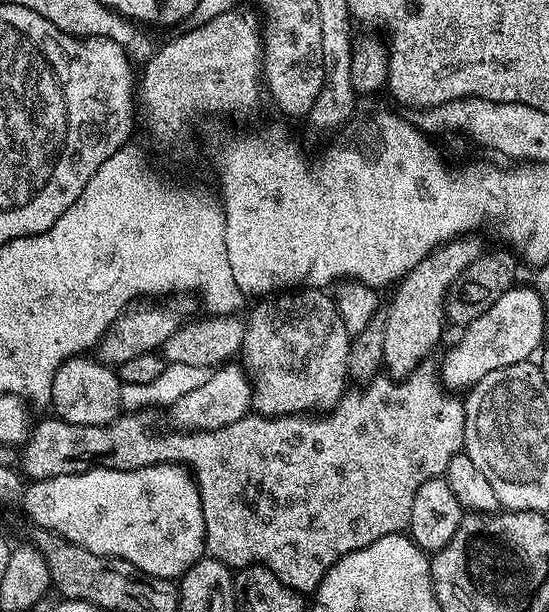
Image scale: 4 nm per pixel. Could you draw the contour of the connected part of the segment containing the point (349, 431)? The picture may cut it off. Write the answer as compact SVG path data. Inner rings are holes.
M426 362L419 365L414 372L410 372L408 376L402 376L400 378L394 378L389 374L378 374L373 377L372 380L368 381L364 386L357 386L357 389L346 391L345 395L342 396L341 400L333 408L328 409L324 413L325 416L320 420L320 415L317 414L290 414L287 416L262 416L260 414L250 414L239 418L239 422L231 422L231 426L223 426L222 428L215 428L213 430L203 430L202 432L196 430L173 430L175 432L161 433L157 429L157 420L152 416L152 411L149 410L138 410L130 412L128 414L122 414L117 417L116 420L112 420L109 424L103 426L79 426L78 424L68 424L66 420L59 420L56 418L50 418L50 420L41 420L32 427L29 433L28 440L25 441L23 447L20 449L21 452L21 464L19 468L22 473L30 481L42 480L43 478L55 478L56 476L66 476L67 474L75 474L76 472L86 472L92 468L110 468L111 470L139 470L140 468L146 468L152 464L180 464L193 473L194 480L197 481L197 489L201 495L201 509L203 510L203 522L205 523L205 551L210 557L216 560L221 560L222 563L228 565L233 570L240 570L250 566L264 566L272 570L275 575L280 578L287 586L291 586L297 592L302 594L312 594L316 592L317 588L323 582L323 578L327 574L327 570L335 562L339 562L339 558L343 558L347 554L351 554L355 549L362 548L363 546L371 546L371 542L375 542L379 538L384 536L390 536L392 532L401 532L402 530L408 529L409 519L411 518L411 505L415 502L415 494L419 490L419 486L423 486L423 482L428 480L435 480L444 477L449 470L449 463L453 456L458 455L462 451L465 442L465 405L460 399L456 400L456 395L447 394L447 389L441 382L441 378L436 367L432 368L432 363Z

